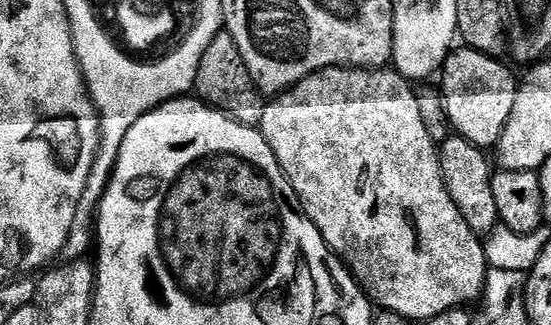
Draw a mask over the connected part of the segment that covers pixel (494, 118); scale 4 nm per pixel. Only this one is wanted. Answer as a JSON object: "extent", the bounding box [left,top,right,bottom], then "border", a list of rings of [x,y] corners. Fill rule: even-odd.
{"extent":[444,48,518,151],"border":[[[457,48],[444,61],[444,105],[457,134],[465,137],[471,145],[485,151],[499,146],[508,125],[511,123],[518,98],[518,81],[500,61],[488,53],[479,53],[479,48]]]}

